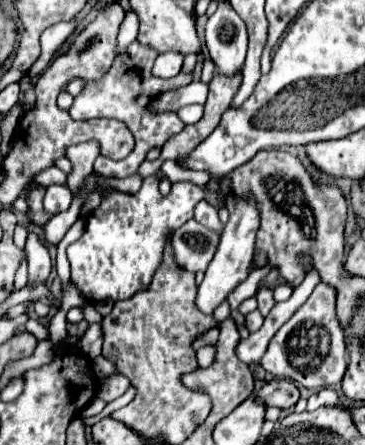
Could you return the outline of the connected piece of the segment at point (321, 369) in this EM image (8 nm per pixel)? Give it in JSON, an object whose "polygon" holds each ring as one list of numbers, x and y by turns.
{"polygon":[[320,283,310,299,274,335,260,365,274,377,288,377,308,389,324,389,342,381,346,373,346,349,336,319,336,289]]}

